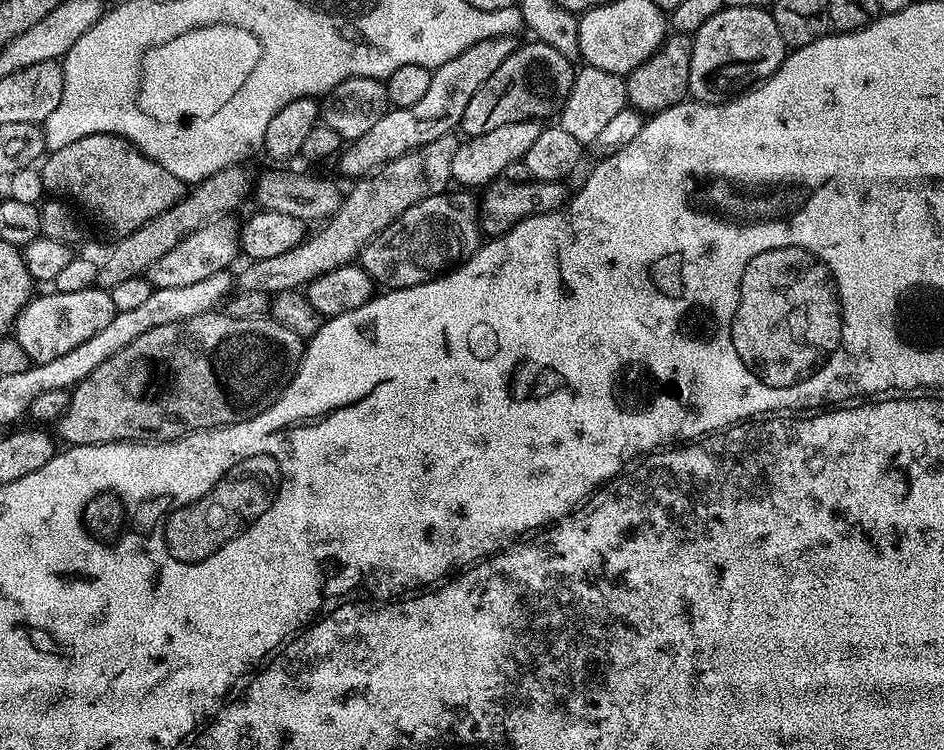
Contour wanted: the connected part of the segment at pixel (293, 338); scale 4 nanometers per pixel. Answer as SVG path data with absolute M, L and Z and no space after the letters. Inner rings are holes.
M213 310L182 322L170 322L170 326L154 326L142 338L134 338L130 346L118 350L114 358L106 358L94 374L71 389L68 410L58 422L59 439L68 446L163 442L189 432L246 422L265 412L284 393L284 387L296 377L305 347L305 337L267 315L234 318L224 310Z

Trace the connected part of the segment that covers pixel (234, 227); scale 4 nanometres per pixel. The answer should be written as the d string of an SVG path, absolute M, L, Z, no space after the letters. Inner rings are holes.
M217 218L200 228L183 236L172 250L166 250L162 258L158 258L146 273L146 278L152 283L153 288L166 286L191 286L193 282L202 282L202 278L210 278L210 274L231 269L236 256L240 251L240 228L232 218Z

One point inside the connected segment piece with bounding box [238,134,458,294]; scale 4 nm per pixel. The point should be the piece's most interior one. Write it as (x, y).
(376, 200)

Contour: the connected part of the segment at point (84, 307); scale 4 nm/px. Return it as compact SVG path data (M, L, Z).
M93 286L77 290L74 294L48 291L45 296L33 295L27 306L20 311L14 325L15 338L33 364L54 362L54 358L70 354L74 346L82 346L86 338L94 338L98 330L110 326L110 318L114 318L117 313L111 291L103 288Z

